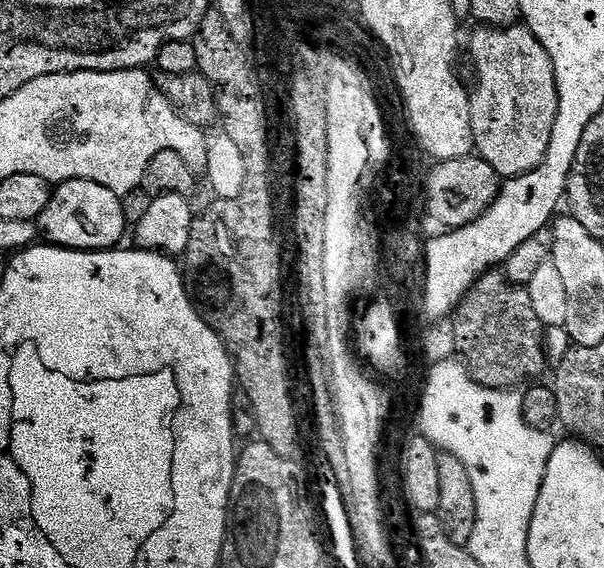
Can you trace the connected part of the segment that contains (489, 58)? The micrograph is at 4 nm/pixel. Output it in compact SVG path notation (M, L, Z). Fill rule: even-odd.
M525 26L475 29L470 36L470 60L474 63L475 76L470 109L477 155L502 178L537 173L540 162L548 154L558 113L552 58Z

